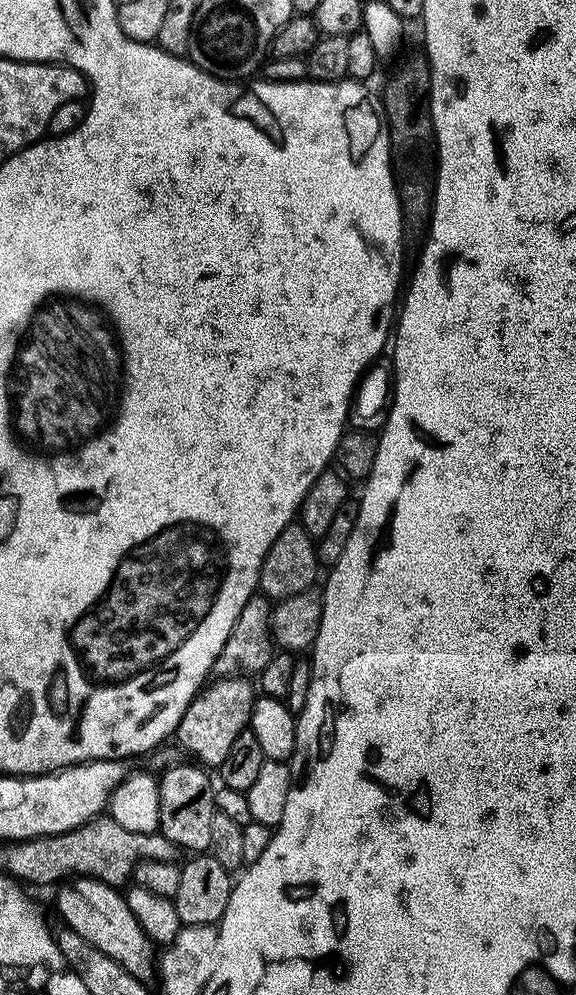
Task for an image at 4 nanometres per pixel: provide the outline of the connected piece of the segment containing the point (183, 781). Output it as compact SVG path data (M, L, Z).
M176 766L159 779L161 824L159 833L190 854L206 854L211 851L213 821L218 813L216 786L203 767Z

